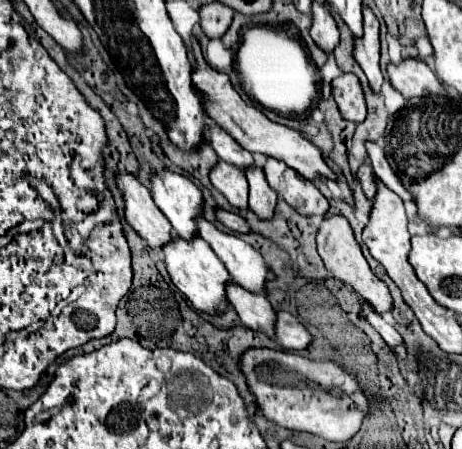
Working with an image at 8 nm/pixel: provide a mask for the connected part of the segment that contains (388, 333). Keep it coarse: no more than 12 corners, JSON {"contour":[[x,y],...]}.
{"contour":[[361,300],[361,316],[389,348],[403,342],[399,332],[373,306]]}

